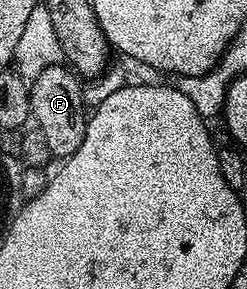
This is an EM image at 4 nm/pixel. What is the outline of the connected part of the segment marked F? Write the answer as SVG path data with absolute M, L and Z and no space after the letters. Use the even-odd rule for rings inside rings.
M57 65L50 69L42 69L38 77L31 80L32 92L31 118L36 119L35 126L46 137L46 145L50 145L50 153L57 160L63 161L72 155L82 145L86 137L86 102L85 88L81 76L68 65ZM85 109L85 111L84 111Z

